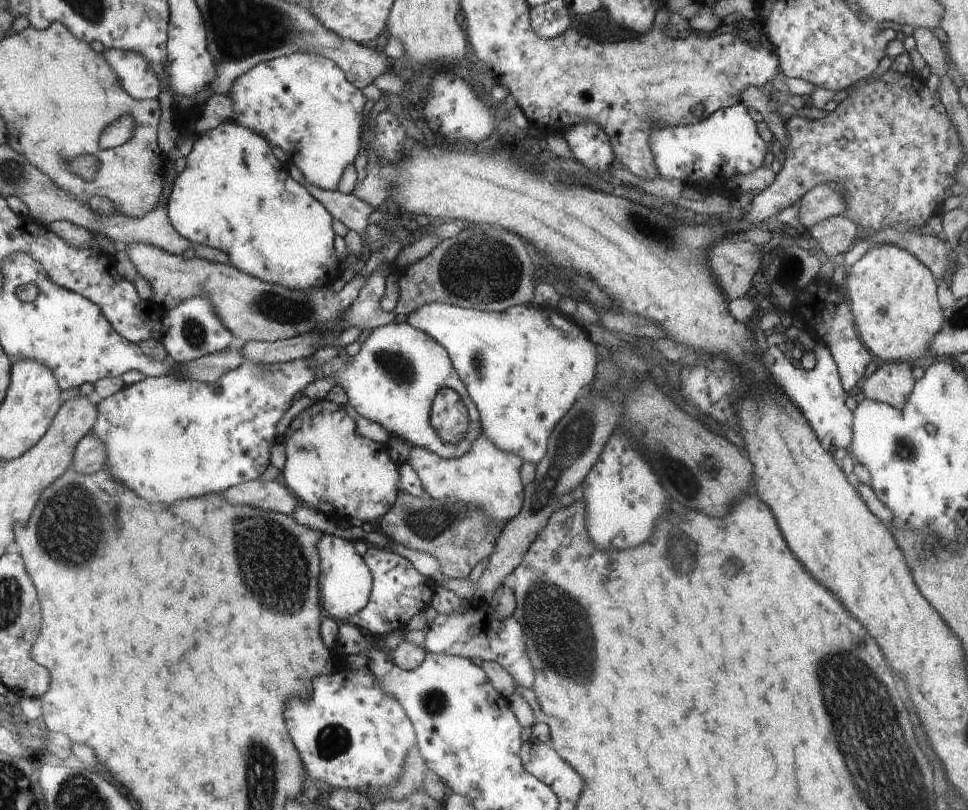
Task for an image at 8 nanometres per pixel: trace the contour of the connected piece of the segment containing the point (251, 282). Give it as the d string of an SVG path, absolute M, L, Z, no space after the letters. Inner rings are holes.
M134 243L129 245L123 245L122 247L126 250L126 254L128 254L128 258L130 258L130 262L134 264L134 268L136 268L137 273L142 276L142 278L146 279L146 282L150 284L150 288L152 288L152 296L149 298L149 301L156 302L156 304L160 304L160 306L164 306L167 311L171 311L173 308L176 308L181 302L187 301L188 299L192 299L193 297L206 297L209 298L211 302L212 308L216 313L216 316L221 320L221 323L233 334L234 338L242 340L242 342L248 341L279 341L284 339L289 339L292 337L298 337L301 334L310 332L314 330L316 326L321 324L322 322L330 322L330 320L340 313L347 313L347 308L352 304L353 300L356 300L360 289L366 284L366 281L371 277L372 273L362 273L361 275L354 275L354 277L348 281L342 290L339 293L334 293L331 287L325 287L324 289L314 289L313 291L309 291L308 293L299 293L298 291L291 291L287 288L281 287L280 285L275 285L272 283L262 282L260 279L254 278L252 275L247 275L242 271L239 271L237 268L234 268L230 264L222 264L217 262L210 262L209 260L193 257L193 258L184 258L183 255L177 255L172 253L167 253L165 250L158 248L154 245L147 245L144 243Z

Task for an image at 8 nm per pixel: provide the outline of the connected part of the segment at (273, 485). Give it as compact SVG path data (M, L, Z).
M260 479L240 483L224 491L222 498L232 504L244 504L244 506L254 506L263 511L290 515L292 511L302 505L300 500L291 493L291 490L283 483L274 481L261 482Z

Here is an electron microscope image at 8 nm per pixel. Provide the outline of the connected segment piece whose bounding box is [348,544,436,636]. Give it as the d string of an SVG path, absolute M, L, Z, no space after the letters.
M372 544L363 555L363 561L372 573L373 587L368 604L349 618L352 626L368 630L374 636L386 636L397 628L404 628L416 612L429 607L436 582L420 573L408 559Z

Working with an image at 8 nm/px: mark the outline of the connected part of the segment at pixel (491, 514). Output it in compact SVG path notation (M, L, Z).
M482 432L473 442L467 455L459 459L443 459L426 449L412 447L409 462L419 474L424 490L430 499L446 503L455 501L481 509L487 518L496 525L505 525L523 507L523 488L520 469L521 458L500 452Z

